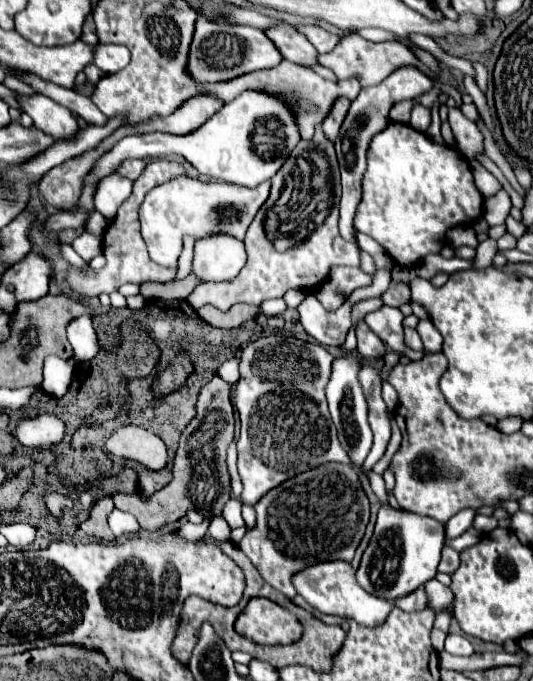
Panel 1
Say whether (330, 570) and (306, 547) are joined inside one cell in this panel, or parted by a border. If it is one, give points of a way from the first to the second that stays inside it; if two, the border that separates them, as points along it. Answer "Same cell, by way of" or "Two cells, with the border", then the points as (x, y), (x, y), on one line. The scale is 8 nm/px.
Two cells, with the border (298, 594), (293, 587), (292, 578), (301, 569), (310, 567), (315, 563), (322, 563), (323, 561), (341, 560), (351, 562)

